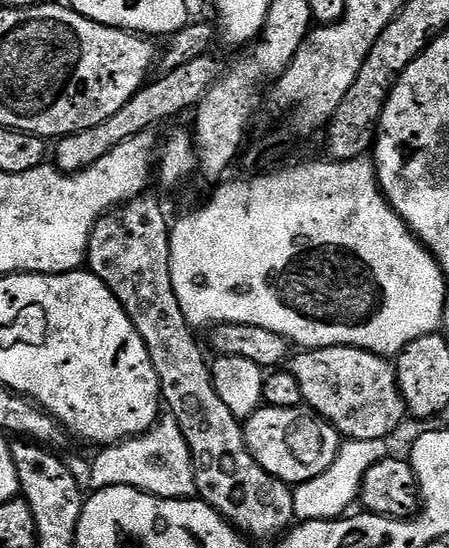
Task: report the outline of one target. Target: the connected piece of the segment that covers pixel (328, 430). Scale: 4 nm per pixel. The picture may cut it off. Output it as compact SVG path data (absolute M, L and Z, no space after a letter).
M264 405L246 418L242 425L244 442L253 459L267 473L274 475L285 485L295 487L322 475L336 458L342 438L334 426L325 424L311 411L300 414L299 408L279 409Z

